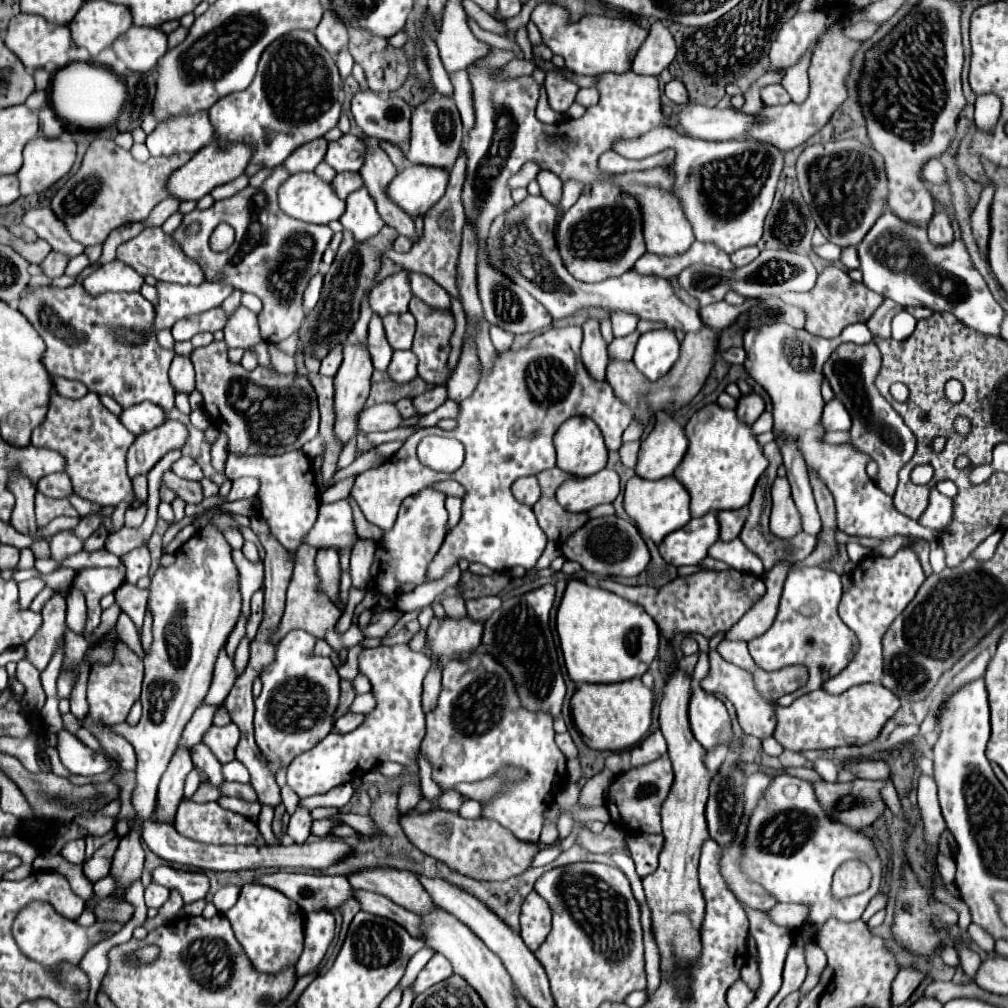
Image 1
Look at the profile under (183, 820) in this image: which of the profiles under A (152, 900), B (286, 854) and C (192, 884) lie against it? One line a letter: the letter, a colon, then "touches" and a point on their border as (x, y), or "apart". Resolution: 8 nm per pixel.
A: apart
B: touches (213, 843)
C: apart

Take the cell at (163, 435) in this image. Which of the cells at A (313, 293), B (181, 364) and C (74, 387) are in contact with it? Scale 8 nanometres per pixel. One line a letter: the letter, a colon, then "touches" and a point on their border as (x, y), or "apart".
A: apart
B: apart
C: apart

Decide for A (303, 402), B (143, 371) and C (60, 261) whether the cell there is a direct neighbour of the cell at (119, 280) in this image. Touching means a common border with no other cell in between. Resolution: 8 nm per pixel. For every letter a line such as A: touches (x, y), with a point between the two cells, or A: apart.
A: apart
B: touches (106, 291)
C: apart

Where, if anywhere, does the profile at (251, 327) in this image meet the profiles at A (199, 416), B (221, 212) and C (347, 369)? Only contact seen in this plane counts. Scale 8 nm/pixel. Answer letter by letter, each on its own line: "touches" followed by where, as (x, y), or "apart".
A: apart
B: touches (259, 327)
C: apart

